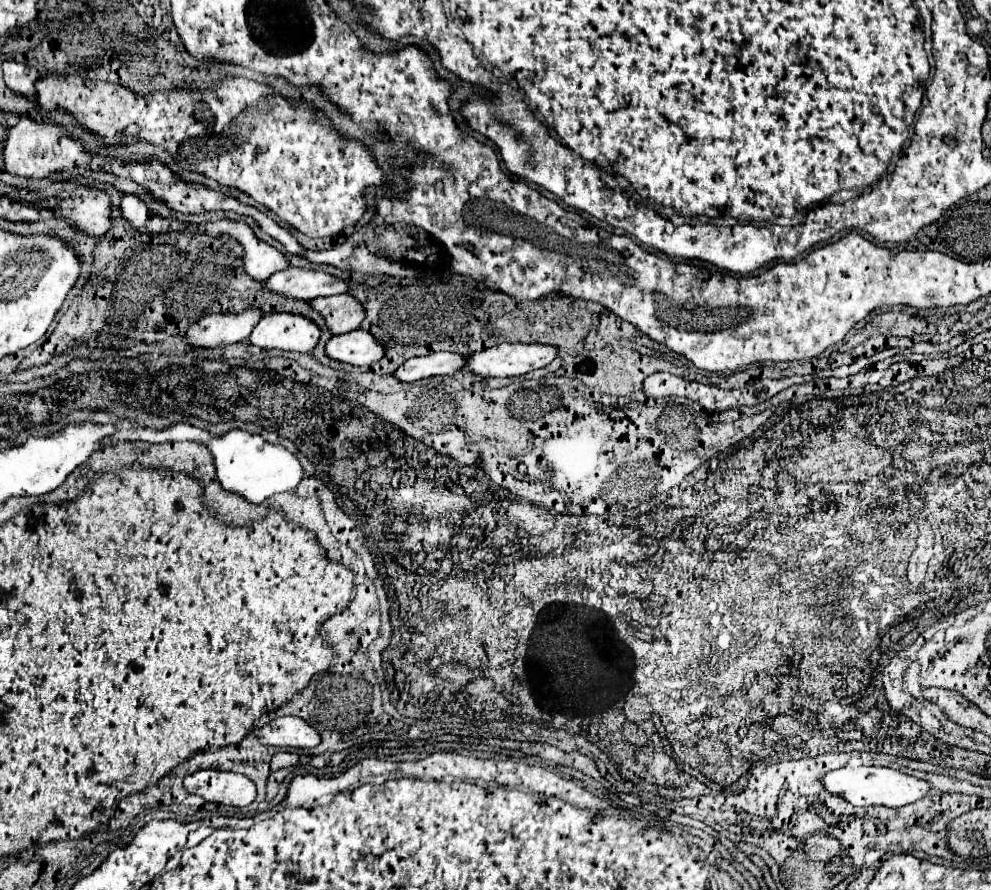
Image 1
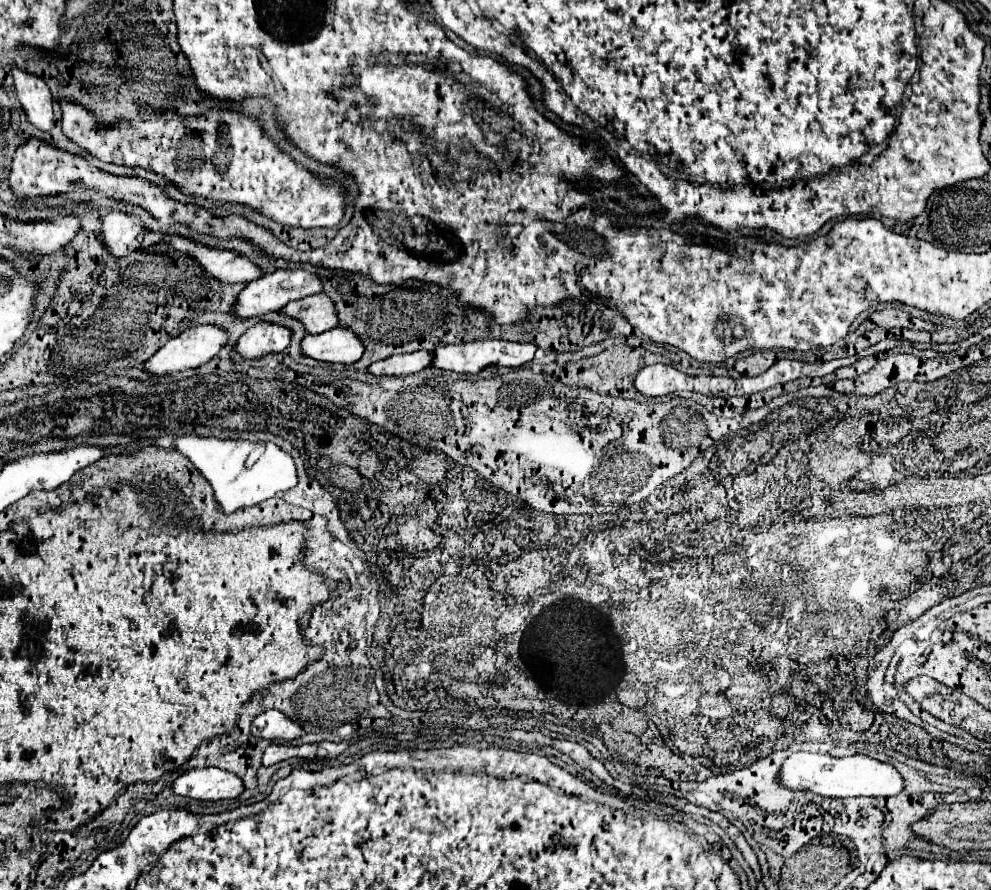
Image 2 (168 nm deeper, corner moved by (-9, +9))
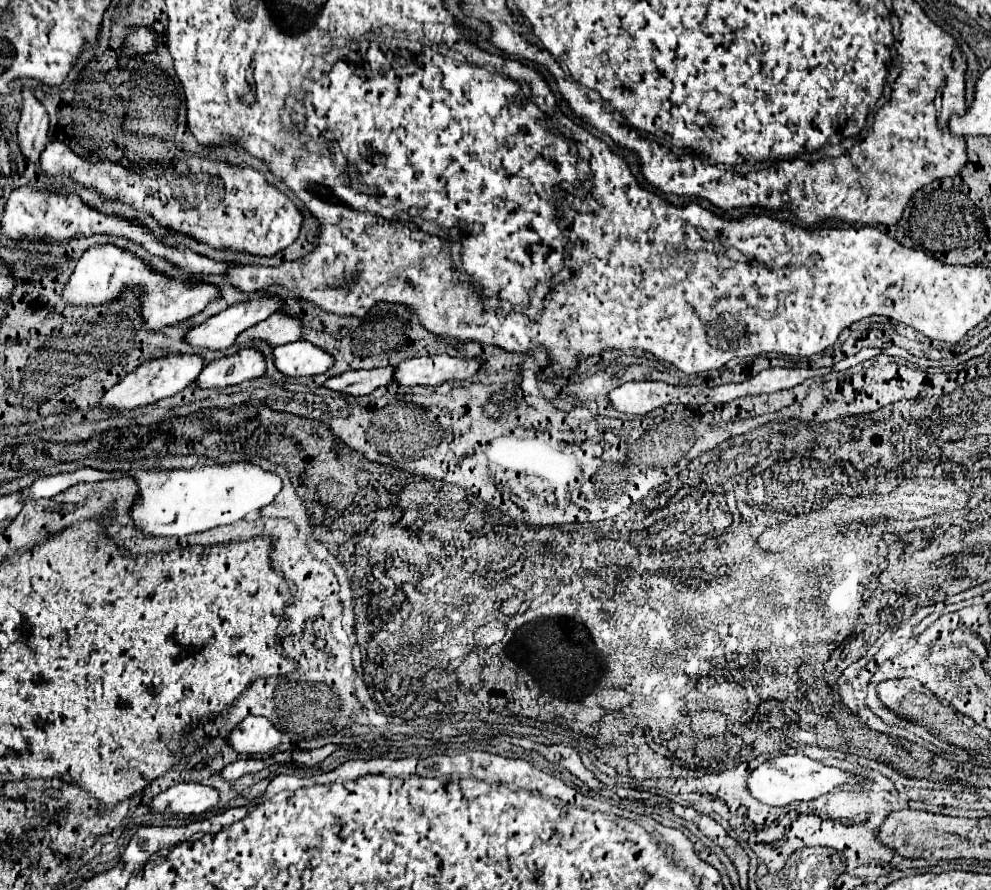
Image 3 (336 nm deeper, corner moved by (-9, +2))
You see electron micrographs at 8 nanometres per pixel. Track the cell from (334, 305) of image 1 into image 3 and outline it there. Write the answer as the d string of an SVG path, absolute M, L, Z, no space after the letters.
M278 311L274 315L270 315L266 321L250 327L248 331L244 331L236 343L244 343L250 339L260 339L260 341L268 341L270 345L286 345L286 343L294 343L298 339L302 339L302 323L298 323L298 319L294 319L292 315L286 315L284 311Z

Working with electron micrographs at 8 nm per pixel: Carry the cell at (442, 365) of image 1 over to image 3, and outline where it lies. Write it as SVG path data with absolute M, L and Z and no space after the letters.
M384 367L370 371L346 371L338 377L328 379L324 387L348 395L370 395L376 387L390 385L392 381L394 381L394 367Z

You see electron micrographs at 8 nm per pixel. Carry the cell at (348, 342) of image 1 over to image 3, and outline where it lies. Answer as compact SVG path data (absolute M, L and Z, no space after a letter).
M294 341L288 345L274 347L274 363L288 377L320 375L334 365L334 357L326 355L320 347L310 341Z

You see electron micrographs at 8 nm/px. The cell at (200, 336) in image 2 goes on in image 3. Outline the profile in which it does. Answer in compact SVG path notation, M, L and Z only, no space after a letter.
M174 353L174 355L168 355L168 357L144 361L132 373L128 373L118 385L114 385L112 389L108 389L104 393L100 405L104 409L108 409L108 407L134 409L134 407L148 405L148 403L154 403L154 401L164 399L164 397L172 397L178 391L182 391L184 387L188 387L190 383L194 383L194 379L202 373L202 367L204 367L204 357L202 355Z

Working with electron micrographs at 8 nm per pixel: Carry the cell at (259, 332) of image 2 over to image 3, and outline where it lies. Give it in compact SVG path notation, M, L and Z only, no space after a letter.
M244 347L234 355L216 359L208 363L198 375L196 383L200 387L226 387L226 385L240 385L248 379L260 377L266 373L266 359L262 351L256 347Z

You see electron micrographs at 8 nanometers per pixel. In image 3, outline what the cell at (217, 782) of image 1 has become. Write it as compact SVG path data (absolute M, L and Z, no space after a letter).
M178 783L156 795L150 803L154 811L160 813L204 813L218 803L220 795L214 787L200 783Z

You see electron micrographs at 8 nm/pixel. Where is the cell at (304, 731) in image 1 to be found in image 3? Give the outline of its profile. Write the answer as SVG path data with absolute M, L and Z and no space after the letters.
M246 717L228 737L236 753L262 755L282 743L282 733L266 717Z

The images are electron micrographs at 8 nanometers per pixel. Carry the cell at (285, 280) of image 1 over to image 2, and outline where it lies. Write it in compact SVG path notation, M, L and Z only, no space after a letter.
M296 268L296 270L274 270L274 272L268 272L266 276L246 284L246 288L238 294L236 302L234 302L234 308L232 308L232 314L238 316L240 320L246 320L246 318L254 318L254 316L264 316L272 310L280 310L282 306L286 306L288 302L292 300L300 300L300 298L306 298L306 296L312 296L312 294L318 294L322 290L322 282L318 280L318 276L302 270L302 268Z

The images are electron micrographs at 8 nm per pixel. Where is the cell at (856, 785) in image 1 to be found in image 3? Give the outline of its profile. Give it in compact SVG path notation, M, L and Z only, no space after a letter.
M782 755L782 757L774 757L766 763L762 763L750 777L748 777L748 789L750 793L766 803L766 805L772 805L772 807L780 807L780 805L790 805L790 803L796 803L796 801L812 801L812 799L818 799L820 795L826 795L826 793L832 793L836 787L842 787L842 785L852 785L852 787L872 787L874 781L866 779L866 777L860 777L856 773L850 773L850 771L844 771L844 769L838 769L838 767L828 767L828 765L822 765L820 761L812 761L810 757L806 755Z

